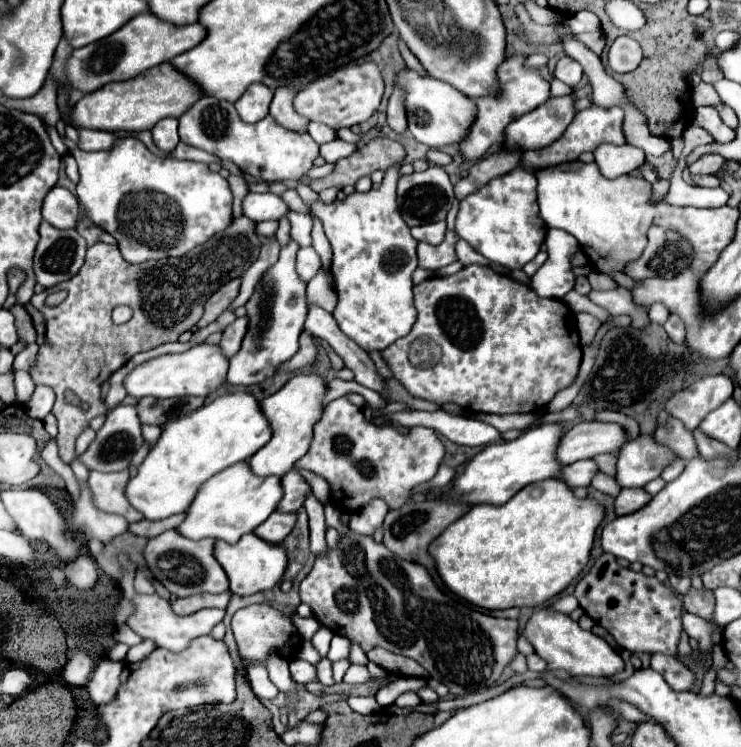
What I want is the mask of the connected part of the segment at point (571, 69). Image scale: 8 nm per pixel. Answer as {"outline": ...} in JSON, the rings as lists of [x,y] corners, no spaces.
{"outline":[[[563,56],[559,62],[557,62],[557,68],[555,68],[555,78],[565,82],[567,86],[575,88],[579,84],[583,76],[583,68],[581,64],[577,64],[577,60],[569,58],[569,56]]]}

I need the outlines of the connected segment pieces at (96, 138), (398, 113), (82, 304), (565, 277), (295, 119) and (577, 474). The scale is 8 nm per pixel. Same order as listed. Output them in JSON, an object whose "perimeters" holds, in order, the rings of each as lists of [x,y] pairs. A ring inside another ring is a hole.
{"perimeters":[[[[79,130],[79,148],[81,150],[109,150],[113,146],[117,138],[109,132],[101,132],[101,130]]],[[[397,84],[393,86],[393,96],[389,100],[387,122],[399,134],[407,130],[407,118],[405,118],[405,106],[403,106],[403,92],[401,92],[401,88]]],[[[241,216],[235,218],[233,224],[229,228],[225,228],[225,232],[213,236],[211,240],[207,240],[205,244],[193,248],[189,254],[181,256],[181,258],[165,258],[165,260],[157,260],[157,262],[145,262],[145,264],[129,264],[117,246],[109,246],[109,244],[95,244],[87,250],[87,260],[81,268],[81,272],[77,276],[73,276],[67,282],[61,282],[49,290],[43,290],[41,294],[33,294],[31,304],[45,316],[45,342],[39,346],[37,352],[37,360],[31,368],[31,378],[33,382],[45,384],[49,388],[53,388],[53,392],[57,394],[57,404],[67,404],[67,416],[57,416],[59,420],[59,436],[57,436],[57,444],[59,444],[59,456],[65,464],[71,464],[75,460],[75,440],[77,436],[89,426],[89,422],[95,416],[105,416],[109,412],[109,408],[105,406],[105,402],[101,400],[101,388],[103,384],[119,370],[123,368],[135,354],[145,352],[145,350],[153,350],[165,342],[177,342],[177,338],[191,330],[201,314],[203,314],[203,304],[205,300],[217,292],[217,288],[221,288],[223,284],[227,284],[229,280],[241,276],[259,256],[259,238],[255,234],[255,222],[251,222],[249,218]],[[57,290],[67,290],[69,296],[59,304],[59,306],[47,306],[45,298]],[[117,306],[129,306],[133,310],[133,316],[129,322],[125,324],[113,324],[111,320],[111,312]],[[67,392],[75,394],[75,398],[87,406],[87,410],[83,414],[77,414],[77,406],[67,402]]],[[[549,230],[545,244],[549,258],[535,272],[535,276],[531,276],[531,288],[543,298],[561,300],[575,286],[571,258],[581,246],[577,244],[577,238],[565,230]]],[[[277,88],[269,114],[277,120],[277,124],[281,124],[283,128],[291,130],[291,132],[305,132],[309,120],[305,120],[303,116],[299,116],[293,108],[293,96],[297,94],[295,88]]],[[[579,460],[579,462],[569,464],[569,466],[563,468],[561,480],[571,488],[589,486],[597,472],[599,472],[599,466],[595,464],[595,460]]]]}

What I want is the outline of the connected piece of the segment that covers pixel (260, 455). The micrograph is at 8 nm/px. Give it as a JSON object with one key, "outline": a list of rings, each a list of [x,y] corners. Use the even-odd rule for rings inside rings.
{"outline":[[[297,374],[279,392],[275,392],[273,396],[269,396],[261,402],[261,408],[273,426],[273,436],[249,460],[251,470],[257,472],[257,476],[285,476],[289,470],[293,470],[295,462],[301,456],[305,456],[305,452],[309,450],[309,444],[313,440],[313,424],[317,424],[317,420],[321,420],[321,412],[325,408],[325,404],[323,404],[325,392],[327,392],[327,380],[323,376]]]}

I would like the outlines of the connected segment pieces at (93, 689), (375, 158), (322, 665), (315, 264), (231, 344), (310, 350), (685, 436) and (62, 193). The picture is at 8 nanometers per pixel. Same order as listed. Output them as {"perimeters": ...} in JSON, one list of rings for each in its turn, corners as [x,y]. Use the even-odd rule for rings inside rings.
{"perimeters":[[[[99,662],[91,674],[91,680],[87,684],[87,692],[91,700],[97,704],[99,698],[103,700],[113,700],[113,690],[115,690],[115,666],[111,662]]],[[[375,138],[365,146],[357,148],[351,156],[339,160],[331,174],[321,180],[313,180],[311,188],[321,192],[325,188],[345,188],[355,184],[363,176],[371,176],[375,170],[387,170],[391,164],[401,162],[405,150],[399,142],[389,138]]],[[[323,658],[317,664],[317,676],[319,676],[321,684],[325,684],[325,686],[333,684],[333,670],[331,670],[331,660],[329,658]]],[[[301,248],[297,254],[297,274],[303,282],[309,282],[317,270],[321,268],[321,260],[313,248]]],[[[243,316],[243,318],[237,318],[229,328],[225,328],[223,330],[223,338],[221,338],[221,350],[223,350],[223,354],[225,356],[235,356],[237,352],[239,352],[239,348],[241,348],[241,340],[243,340],[243,336],[245,336],[245,332],[247,332],[247,316]]],[[[303,330],[301,338],[299,338],[299,344],[301,344],[301,348],[299,348],[297,356],[293,356],[291,362],[287,362],[281,370],[295,370],[295,368],[299,370],[305,364],[309,364],[309,362],[315,360],[315,342],[313,342],[313,336],[307,330]]],[[[669,416],[667,422],[663,422],[655,430],[655,438],[659,444],[667,444],[683,460],[691,460],[691,458],[699,456],[693,434],[685,426],[681,426],[681,422],[673,416]]],[[[61,186],[51,188],[43,200],[43,220],[61,230],[77,228],[81,220],[81,206],[77,196]]]]}

